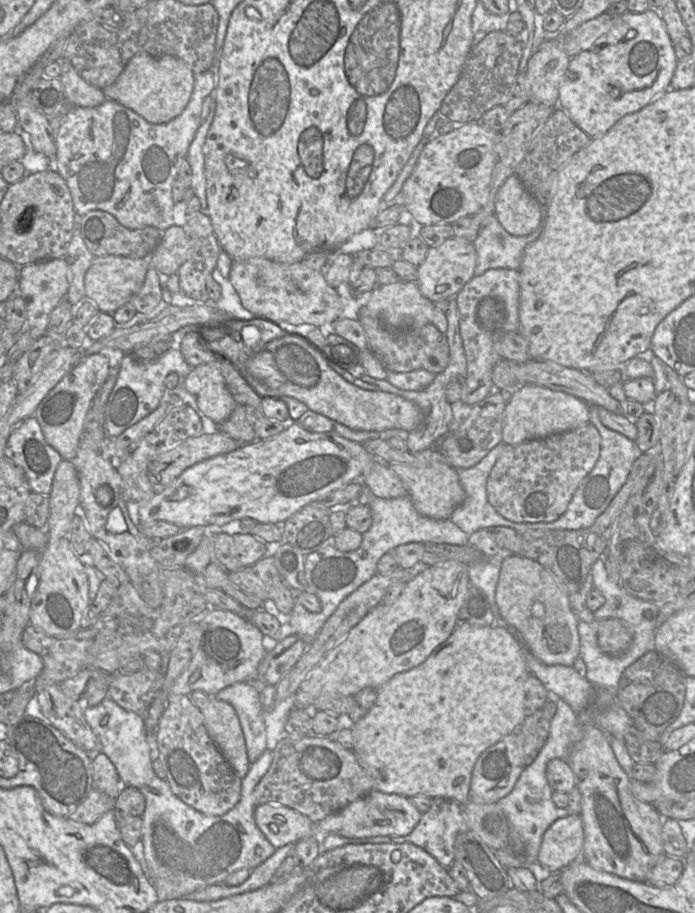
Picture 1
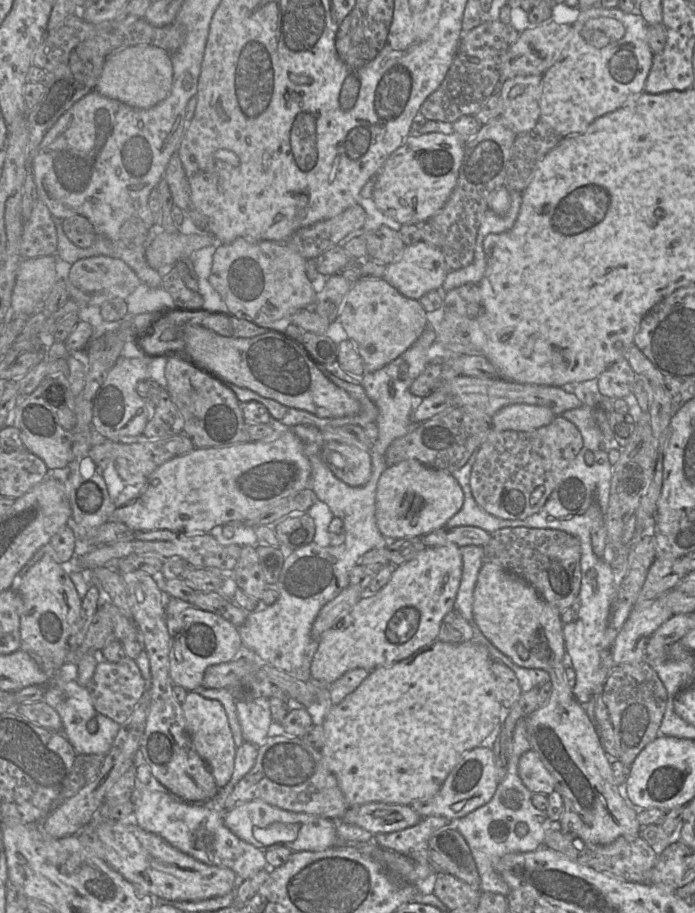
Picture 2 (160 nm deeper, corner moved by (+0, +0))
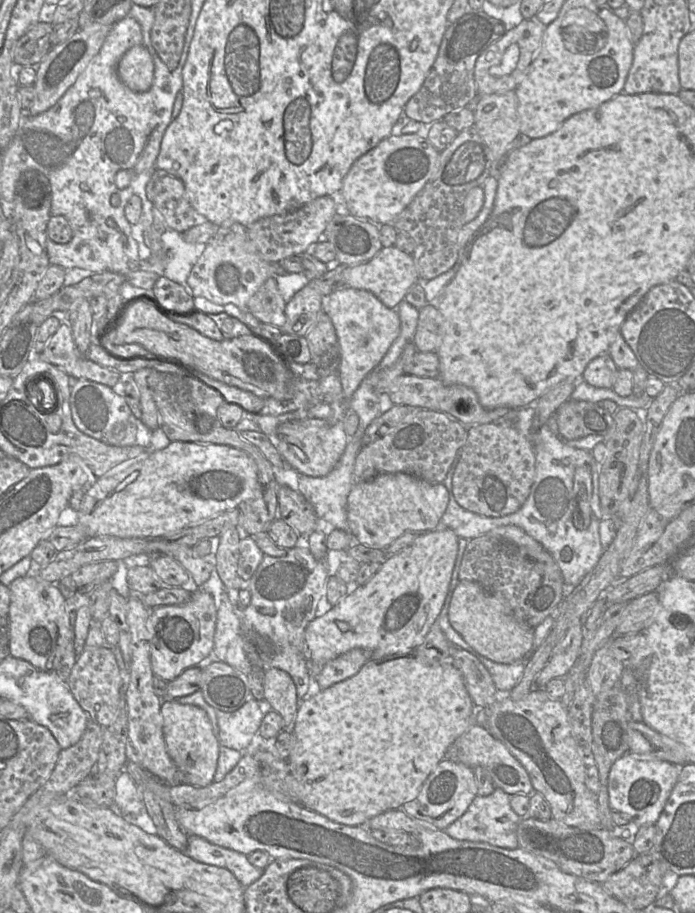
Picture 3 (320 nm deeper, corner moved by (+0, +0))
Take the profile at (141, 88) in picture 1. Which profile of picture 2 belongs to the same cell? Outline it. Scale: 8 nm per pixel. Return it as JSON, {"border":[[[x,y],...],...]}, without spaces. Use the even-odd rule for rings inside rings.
{"border":[[[140,44],[121,48],[105,58],[95,90],[104,97],[117,100],[130,107],[148,109],[167,98],[171,91],[172,83],[173,68],[170,54],[157,46]]]}

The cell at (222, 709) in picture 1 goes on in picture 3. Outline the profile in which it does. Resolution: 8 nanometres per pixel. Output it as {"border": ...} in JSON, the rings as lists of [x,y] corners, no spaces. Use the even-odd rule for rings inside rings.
{"border":[[[173,699],[163,700],[161,713],[166,749],[178,768],[181,781],[200,787],[211,784],[217,768],[220,742],[213,732],[212,724],[205,710],[192,704],[182,704]]]}

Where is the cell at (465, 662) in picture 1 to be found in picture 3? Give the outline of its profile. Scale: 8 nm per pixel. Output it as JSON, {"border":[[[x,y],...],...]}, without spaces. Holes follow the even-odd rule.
{"border":[[[415,648],[381,658],[371,658],[357,674],[321,690],[298,707],[293,731],[296,744],[286,760],[290,767],[290,772],[285,778],[287,790],[296,795],[300,805],[332,821],[348,826],[366,827],[368,821],[373,817],[389,810],[401,809],[406,802],[417,797],[427,777],[444,759],[449,745],[475,724],[473,722],[474,708],[475,705],[466,689],[461,673],[452,664],[429,663],[422,657],[418,657]]]}

